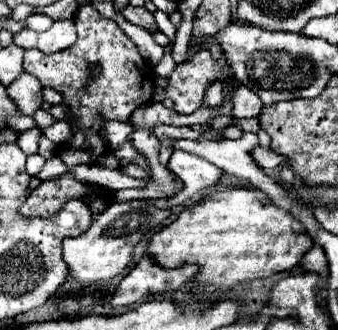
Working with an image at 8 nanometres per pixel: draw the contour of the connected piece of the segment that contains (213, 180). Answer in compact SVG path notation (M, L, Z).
M173 151L169 159L169 169L183 181L183 191L169 200L151 200L151 205L158 209L171 208L185 203L191 195L217 185L221 177L225 175L219 167L211 165L209 161L203 161L201 157L191 157L189 153L179 153L179 151Z

